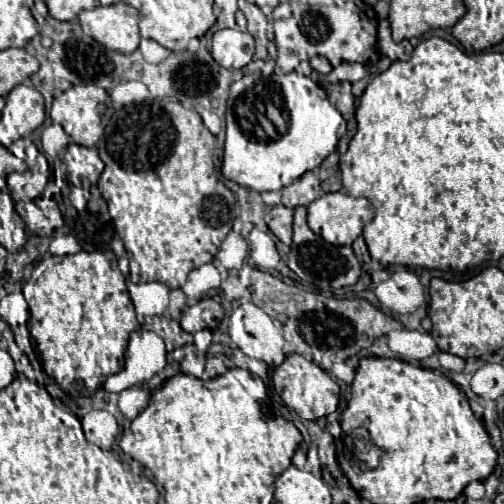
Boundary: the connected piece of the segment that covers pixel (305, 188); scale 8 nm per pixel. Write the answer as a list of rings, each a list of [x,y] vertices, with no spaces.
[[[307,171],[303,177],[299,177],[293,185],[285,187],[281,193],[283,193],[283,197],[281,197],[283,205],[295,209],[299,205],[307,207],[311,201],[315,201],[317,197],[321,197],[323,191],[321,191],[317,175],[313,171]]]

